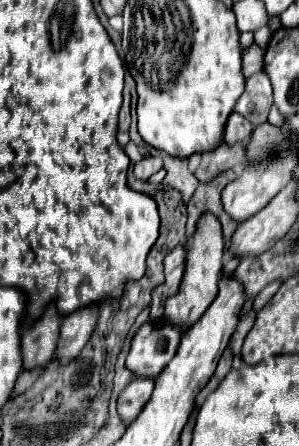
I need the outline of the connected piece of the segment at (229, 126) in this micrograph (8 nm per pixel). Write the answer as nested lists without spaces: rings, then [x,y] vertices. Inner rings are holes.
[[[232,112],[230,118],[228,118],[228,122],[226,122],[226,128],[224,128],[224,138],[226,138],[228,144],[236,144],[236,142],[246,144],[246,140],[252,134],[252,128],[254,126],[242,114]]]

